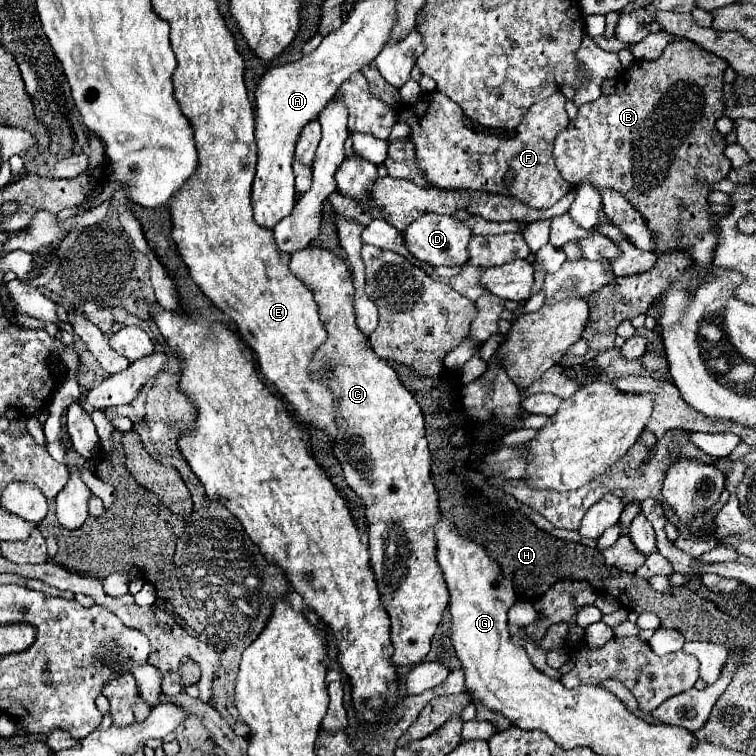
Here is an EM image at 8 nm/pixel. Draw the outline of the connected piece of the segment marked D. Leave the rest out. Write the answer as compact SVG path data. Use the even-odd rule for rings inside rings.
M423 214L417 220L413 220L409 228L403 232L405 248L417 260L429 262L431 266L463 266L469 260L467 254L469 238L471 238L471 230L461 220L445 214Z

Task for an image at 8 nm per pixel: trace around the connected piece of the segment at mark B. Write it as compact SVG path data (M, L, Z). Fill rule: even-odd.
M677 40L677 42L671 42L669 46L665 46L663 54L657 58L657 60L649 60L649 62L635 62L631 68L623 70L619 76L617 76L617 84L615 84L615 92L611 96L601 96L593 102L587 102L579 108L575 120L569 122L569 126L557 134L555 138L555 150L553 150L553 156L555 156L555 164L561 172L561 176L571 184L571 186L577 186L579 182L591 182L595 188L613 188L617 190L619 194L623 194L643 216L645 220L649 222L649 230L653 230L657 234L657 250L655 254L663 254L665 250L673 248L673 246L681 246L681 250L689 252L693 256L693 262L697 266L703 268L703 272L707 270L709 262L713 262L713 252L715 252L715 246L717 246L717 238L719 238L719 226L717 222L713 220L713 212L711 212L711 202L709 202L709 194L713 192L713 184L721 182L727 178L729 170L731 170L731 162L729 158L725 156L725 148L727 148L727 142L725 142L725 136L715 128L715 122L723 116L723 110L725 110L725 104L723 104L723 72L727 68L727 62L723 66L723 58L715 56L715 54L709 54L707 50L701 50L697 48L695 44L691 44L689 40Z

